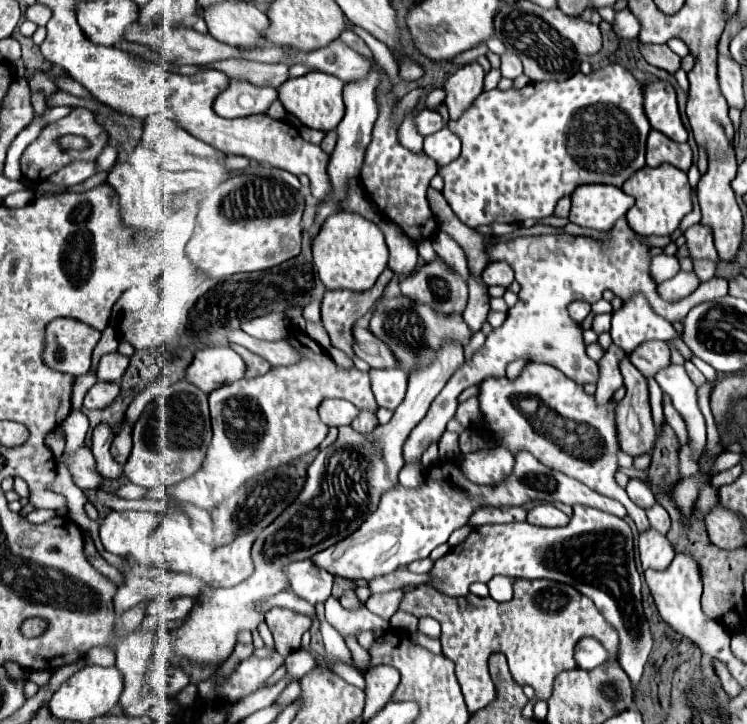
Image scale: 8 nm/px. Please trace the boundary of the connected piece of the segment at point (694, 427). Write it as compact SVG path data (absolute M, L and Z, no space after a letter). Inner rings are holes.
M668 365L666 369L660 369L654 379L662 387L662 391L672 397L674 407L686 421L688 437L696 449L696 459L698 459L706 445L706 423L698 407L696 385L688 379L684 365Z

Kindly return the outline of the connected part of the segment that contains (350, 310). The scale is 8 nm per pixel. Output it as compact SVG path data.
M384 269L376 285L368 291L326 291L322 301L322 323L330 337L330 345L352 359L352 325L372 307L382 295L392 271Z

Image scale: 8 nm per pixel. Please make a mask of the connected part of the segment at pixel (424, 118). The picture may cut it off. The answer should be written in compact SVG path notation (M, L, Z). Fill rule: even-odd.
M424 109L424 111L420 111L420 113L416 115L416 125L418 125L418 131L420 131L424 137L430 135L430 133L440 131L442 127L446 127L444 117L442 117L440 113L436 113L436 111L430 111L430 109Z

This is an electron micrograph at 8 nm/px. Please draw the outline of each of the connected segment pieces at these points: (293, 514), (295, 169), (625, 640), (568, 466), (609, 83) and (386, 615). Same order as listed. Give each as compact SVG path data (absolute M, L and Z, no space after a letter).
M444 339L442 345L438 349L434 349L434 357L430 361L430 365L418 365L414 369L410 369L408 373L408 391L404 401L396 407L394 417L386 423L386 425L378 425L372 433L356 433L356 429L352 429L350 425L346 427L338 427L338 439L334 445L320 449L318 457L312 461L312 465L308 467L308 477L304 483L304 489L300 491L300 495L296 497L296 501L284 509L284 513L280 513L280 517L276 517L254 541L252 547L252 557L256 563L256 571L250 579L242 581L236 587L230 589L210 589L206 587L198 597L196 597L196 605L190 611L188 621L172 631L174 639L174 651L182 653L184 657L188 657L194 663L222 663L234 649L236 645L236 633L240 629L254 629L258 627L258 613L254 611L254 603L262 597L270 597L274 593L280 593L288 587L288 579L282 573L282 567L298 561L298 559L310 559L312 555L316 555L322 549L328 549L336 543L340 543L344 537L352 535L364 521L368 515L372 515L378 509L378 501L382 497L382 493L386 493L388 489L398 485L398 473L402 469L402 445L408 439L410 431L414 429L416 423L420 423L430 407L430 403L434 401L434 397L442 391L442 387L448 383L448 379L454 375L454 371L464 363L464 353L462 353L462 345L456 345L456 341L452 339Z
M206 69L202 73L196 73L192 77L178 75L178 73L168 73L168 83L170 83L170 99L166 107L166 115L176 121L182 129L192 133L196 139L216 147L222 153L228 155L244 155L252 161L258 163L270 163L272 167L290 171L294 175L308 175L312 183L312 195L320 201L326 199L326 195L332 191L326 165L328 165L328 155L312 143L306 143L296 127L288 125L286 121L276 121L268 115L250 115L250 117L240 117L240 119L224 119L216 115L212 109L212 103L228 86L228 77L216 69Z
M574 505L574 515L568 525L564 527L534 527L530 523L502 523L502 525L480 525L472 527L472 533L468 539L456 547L452 547L444 557L440 557L434 563L432 575L438 579L432 583L440 593L450 595L450 597L462 597L468 593L468 587L474 581L488 583L496 575L506 575L506 577L518 577L518 579L552 579L560 581L566 585L572 585L576 591L586 595L588 599L594 601L596 609L602 613L602 617L618 631L620 635L620 653L618 653L618 663L622 669L628 673L630 681L634 687L640 687L644 667L648 663L648 657L652 653L652 633L650 625L644 617L642 609L642 593L640 593L640 575L636 571L634 563L634 539L632 539L632 529L628 523L616 515L604 513L594 507L584 507L584 505Z
M526 363L516 379L500 377L480 383L480 423L476 429L488 431L500 439L500 447L512 455L520 449L532 453L540 463L562 471L588 485L590 489L620 501L628 515L634 519L638 531L646 531L646 511L630 501L626 491L616 485L614 473L618 471L618 429L616 429L616 403L598 405L594 395L588 395L582 385L564 377L556 367L544 363Z
M608 65L608 67L602 67L602 69L592 71L588 75L576 73L574 77L570 77L566 81L528 83L522 89L510 89L510 91L500 91L500 89L484 91L458 121L448 123L448 127L462 141L462 153L456 161L452 161L446 167L440 167L440 171L438 171L444 177L444 189L442 189L444 199L448 201L448 205L452 207L452 211L458 215L458 219L462 223L476 229L480 225L492 225L492 223L522 223L526 219L550 217L550 215L554 215L556 203L562 197L572 195L572 191L576 187L580 187L582 183L608 183L608 185L614 185L614 187L622 187L636 171L646 167L646 139L648 139L648 133L650 133L652 127L648 125L648 117L644 117L644 101L642 101L644 97L642 97L642 93L644 93L642 83L622 65Z
M396 589L396 591L388 591L388 593L382 593L382 595L372 595L368 601L366 601L366 607L380 615L382 619L390 621L390 617L398 611L398 605L400 605L400 599L402 599L404 591L402 589Z

